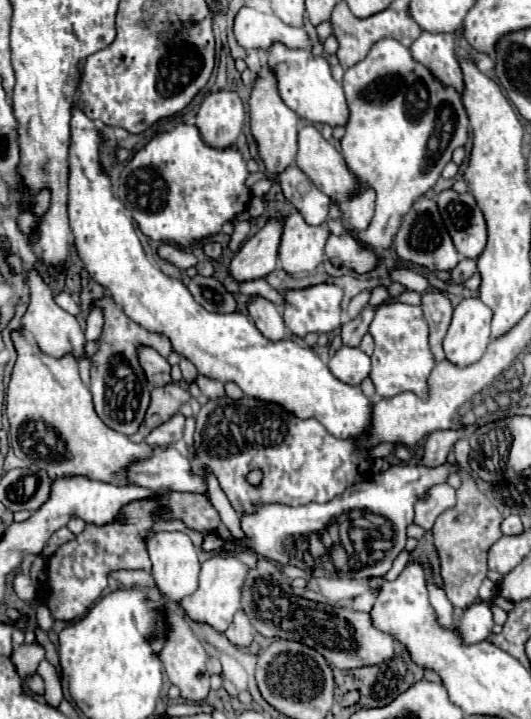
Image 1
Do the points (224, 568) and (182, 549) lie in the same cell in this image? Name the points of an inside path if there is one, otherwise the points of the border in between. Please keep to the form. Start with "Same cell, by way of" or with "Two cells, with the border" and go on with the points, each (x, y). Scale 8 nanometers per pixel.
Two cells, with the border (180, 603), (185, 597), (192, 595), (197, 590), (202, 559)

